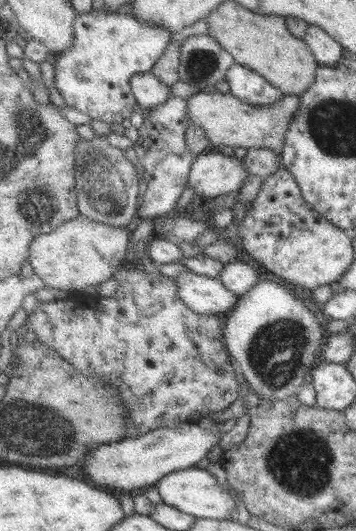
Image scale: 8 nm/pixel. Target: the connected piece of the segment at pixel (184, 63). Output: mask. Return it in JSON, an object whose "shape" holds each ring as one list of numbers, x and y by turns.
{"shape":[[205,34,188,36,178,47,178,80,209,93,223,80,234,62,212,37]]}

